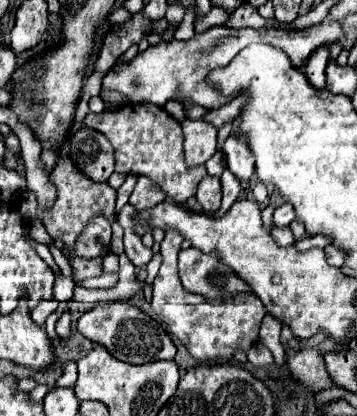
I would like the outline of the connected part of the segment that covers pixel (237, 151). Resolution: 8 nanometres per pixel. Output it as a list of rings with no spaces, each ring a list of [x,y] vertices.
[[[229,136],[223,144],[223,154],[227,160],[227,168],[233,172],[233,176],[237,176],[241,184],[249,184],[253,176],[253,154],[245,148],[245,142]]]

